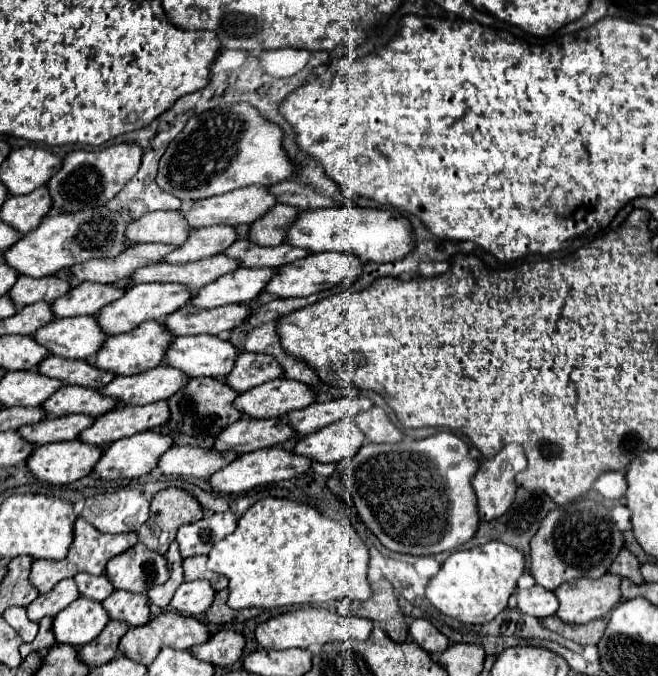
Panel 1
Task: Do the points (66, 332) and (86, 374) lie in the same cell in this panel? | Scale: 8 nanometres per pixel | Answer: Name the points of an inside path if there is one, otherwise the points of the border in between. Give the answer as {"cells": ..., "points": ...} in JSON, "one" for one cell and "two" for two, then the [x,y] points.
{"cells":"two","points":[[50,354],[58,355],[59,357],[66,357],[67,359],[88,360],[88,362],[93,363]]}

